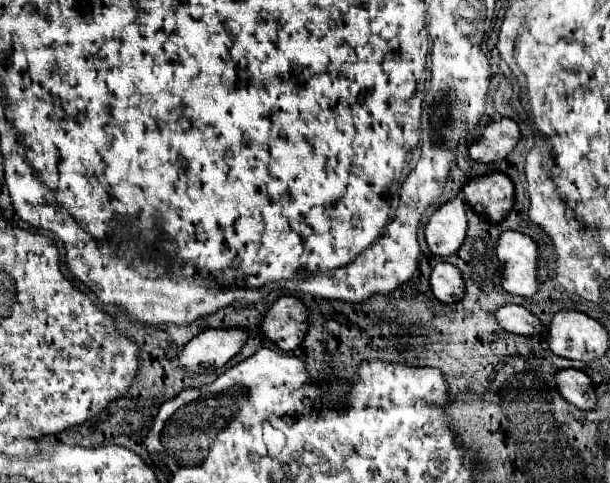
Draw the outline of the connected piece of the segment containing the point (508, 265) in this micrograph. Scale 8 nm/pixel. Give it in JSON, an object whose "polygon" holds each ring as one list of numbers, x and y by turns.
{"polygon":[[505,230,497,236,497,258,503,262,503,290,529,298,537,292,537,244,521,232]]}

